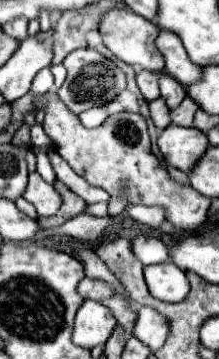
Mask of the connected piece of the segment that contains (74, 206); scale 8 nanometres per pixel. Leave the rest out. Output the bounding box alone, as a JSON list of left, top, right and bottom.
[38,181,86,229]

